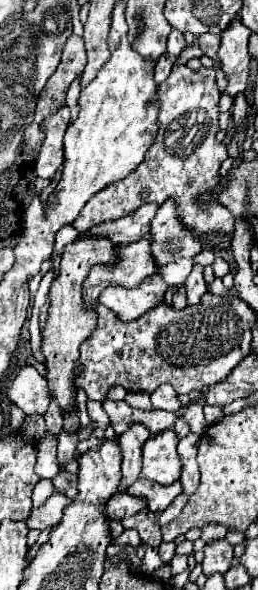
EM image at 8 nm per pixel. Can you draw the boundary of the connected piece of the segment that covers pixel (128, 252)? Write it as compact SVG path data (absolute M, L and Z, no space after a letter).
M151 236L137 240L135 244L121 246L119 262L111 268L95 266L83 282L83 300L87 306L97 302L97 296L107 286L123 286L137 288L143 280L159 272L159 264L151 252Z

